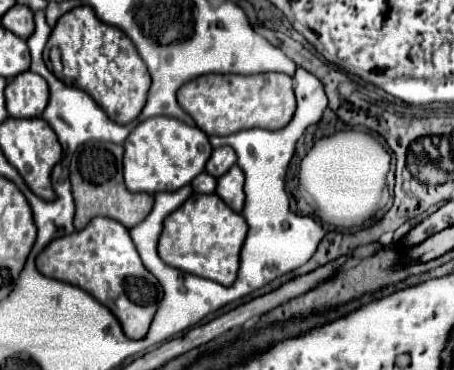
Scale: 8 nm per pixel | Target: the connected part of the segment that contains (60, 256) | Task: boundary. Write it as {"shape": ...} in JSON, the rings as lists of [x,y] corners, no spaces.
{"shape":[[[94,218],[84,230],[52,240],[36,258],[36,266],[44,276],[78,286],[108,306],[128,338],[140,340],[148,334],[162,300],[162,286],[142,264],[128,230],[120,222]]]}

